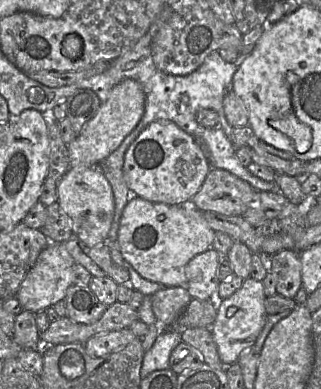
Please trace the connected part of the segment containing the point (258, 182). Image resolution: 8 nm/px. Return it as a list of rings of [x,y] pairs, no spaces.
[[[191,128],[190,135],[198,142],[208,159],[211,169],[226,170],[239,179],[247,182],[256,191],[279,193],[280,189],[275,182],[267,182],[253,176],[246,167],[242,166],[236,156],[236,149],[222,129]]]

